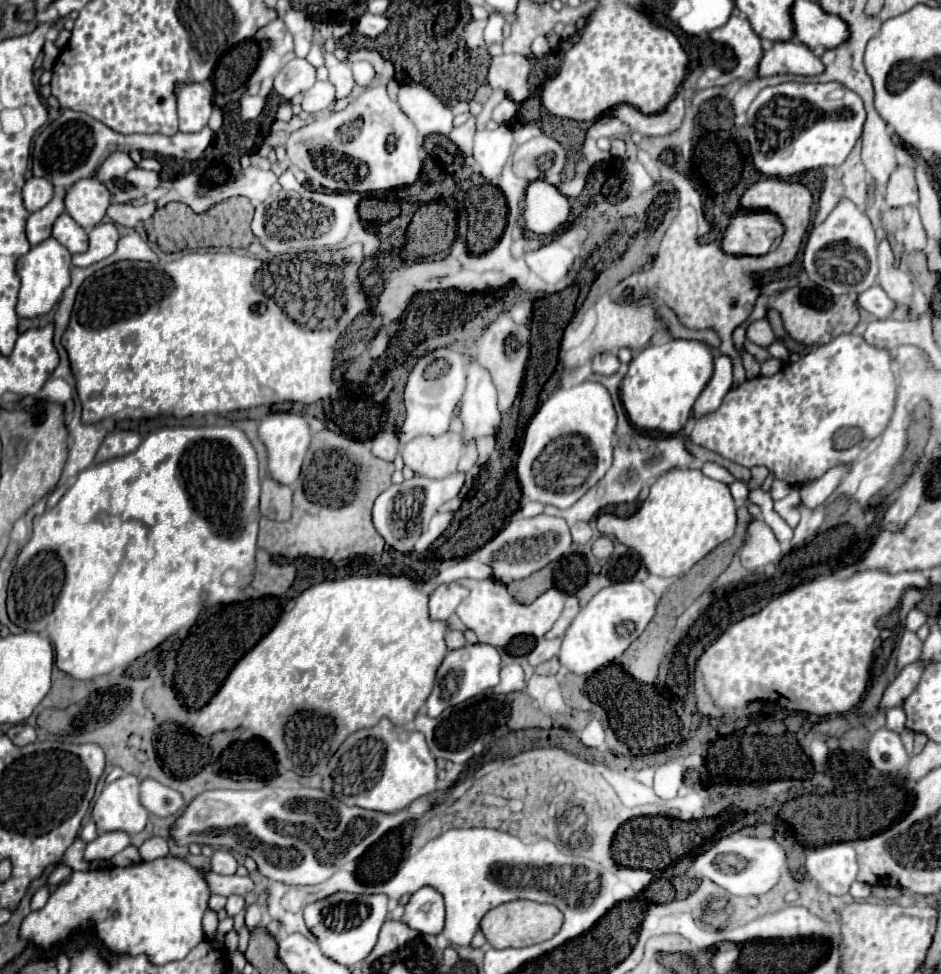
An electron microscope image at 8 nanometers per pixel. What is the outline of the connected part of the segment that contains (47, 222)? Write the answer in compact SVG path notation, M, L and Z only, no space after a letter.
M57 191L55 197L39 211L31 213L27 219L27 239L31 243L31 247L43 243L45 239L51 237L51 227L53 221L59 217L59 213L63 213L63 191Z

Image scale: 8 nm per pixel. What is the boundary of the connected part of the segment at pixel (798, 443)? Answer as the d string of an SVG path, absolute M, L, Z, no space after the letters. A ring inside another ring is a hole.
M845 333L825 345L815 347L799 361L783 365L781 371L771 377L759 375L755 379L747 379L739 387L733 387L723 397L719 409L701 415L695 421L691 441L747 469L755 465L765 465L769 473L775 475L775 479L781 479L791 487L803 487L807 481L823 477L829 469L837 465L851 465L857 459L861 447L849 451L837 451L831 447L831 437L837 429L857 427L863 431L863 441L871 441L885 431L893 415L895 391L897 383L891 371L889 351L867 345L861 335Z

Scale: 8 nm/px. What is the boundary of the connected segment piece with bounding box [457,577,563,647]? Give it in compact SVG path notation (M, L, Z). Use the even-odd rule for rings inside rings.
M463 577L457 583L469 589L469 595L457 607L459 619L465 623L467 629L475 631L479 641L487 641L489 645L495 645L495 647L505 647L515 635L523 635L523 633L541 639L551 629L551 625L555 623L563 607L563 601L561 601L555 607L557 611L549 611L553 609L553 605L549 605L549 601L545 601L543 595L537 597L533 603L523 605L517 599L513 599L513 595L507 591L507 585L503 585L499 579L477 581L477 579Z

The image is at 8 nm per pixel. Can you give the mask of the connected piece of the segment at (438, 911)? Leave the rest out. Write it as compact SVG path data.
M423 887L415 891L409 903L405 905L403 921L421 933L439 935L445 927L443 897L431 887Z

